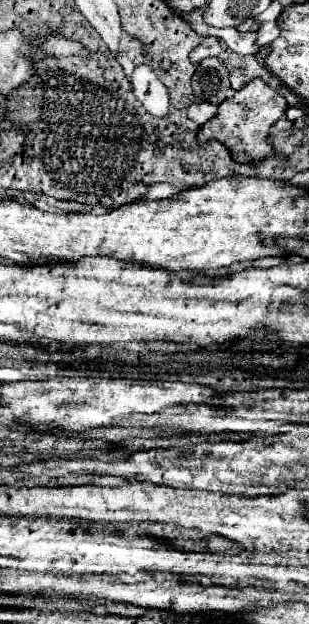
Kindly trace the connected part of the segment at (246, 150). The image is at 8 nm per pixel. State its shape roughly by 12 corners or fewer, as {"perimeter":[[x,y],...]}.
{"perimeter":[[261,79],[233,93],[199,129],[239,163],[273,153],[269,129],[287,103]]}

